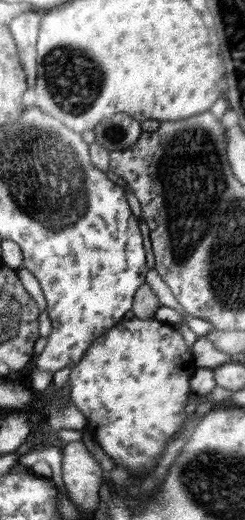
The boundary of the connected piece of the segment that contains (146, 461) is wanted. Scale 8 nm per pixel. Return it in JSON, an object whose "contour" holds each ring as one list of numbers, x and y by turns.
{"contour":[[122,319,116,326,102,334,88,348,85,357,72,367,69,381,70,397,75,406,87,417,89,433,114,459,116,466,124,467,130,475,144,475,156,463,156,459,166,449,164,445,174,437,188,415,184,409,188,404,191,389,190,378,196,372,193,349,186,346,179,331,170,324,160,323,156,319]]}

